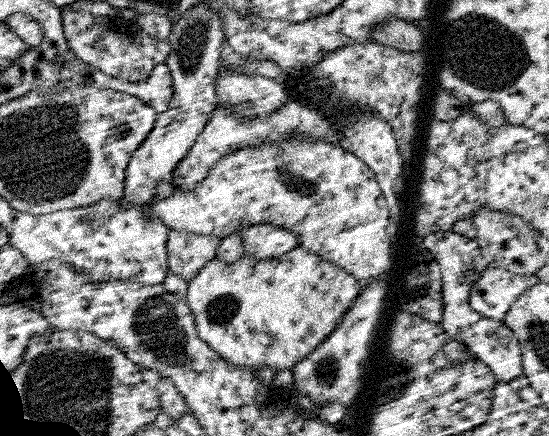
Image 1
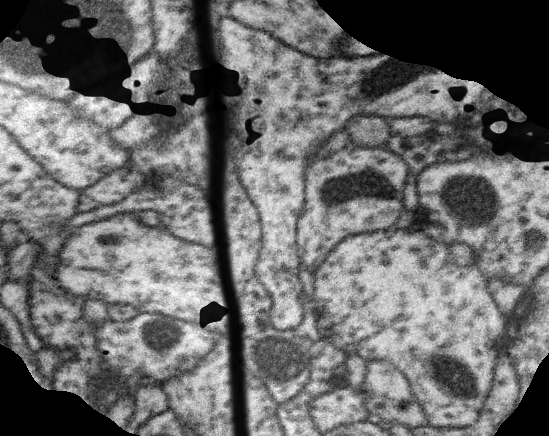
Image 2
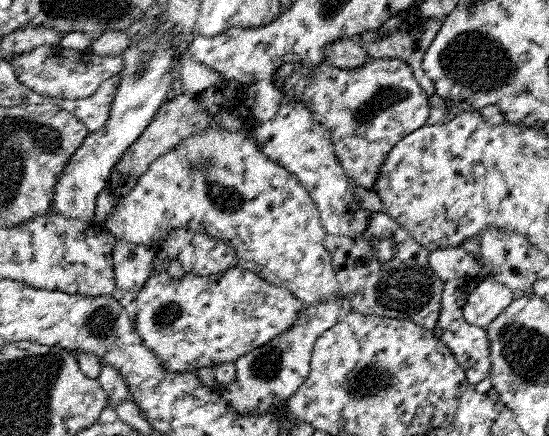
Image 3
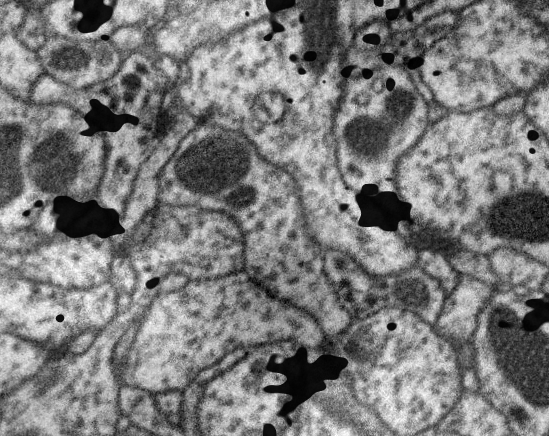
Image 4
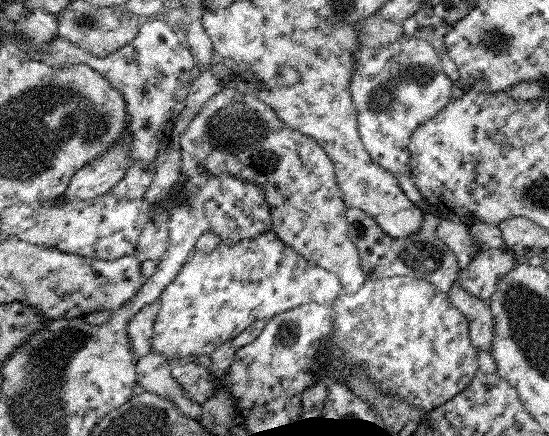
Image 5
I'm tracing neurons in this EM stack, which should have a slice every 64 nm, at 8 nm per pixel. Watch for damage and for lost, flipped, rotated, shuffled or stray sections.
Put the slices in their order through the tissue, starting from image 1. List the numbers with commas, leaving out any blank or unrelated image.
1, 3, 2, 5, 4

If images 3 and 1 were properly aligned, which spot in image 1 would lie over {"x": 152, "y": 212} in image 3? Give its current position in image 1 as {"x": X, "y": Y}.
{"x": 217, "y": 202}

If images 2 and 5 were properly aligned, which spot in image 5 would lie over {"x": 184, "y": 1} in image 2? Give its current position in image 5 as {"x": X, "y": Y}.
{"x": 124, "y": 56}

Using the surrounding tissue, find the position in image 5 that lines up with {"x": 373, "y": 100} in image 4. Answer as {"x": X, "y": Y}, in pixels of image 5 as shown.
{"x": 394, "y": 75}

